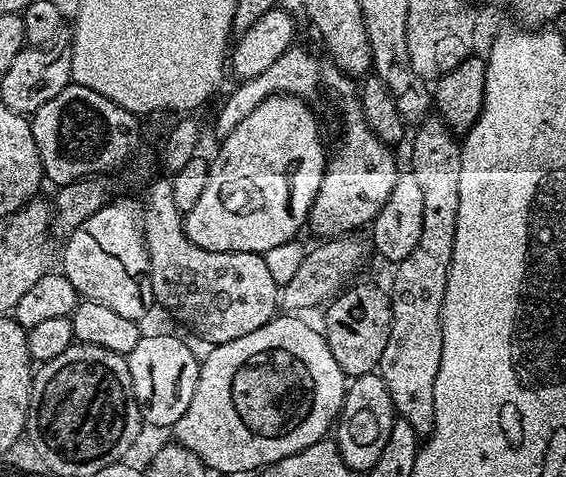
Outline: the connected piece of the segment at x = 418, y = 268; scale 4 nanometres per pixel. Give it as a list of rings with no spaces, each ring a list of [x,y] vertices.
[[[427,118],[413,132],[414,145],[410,148],[408,168],[416,174],[424,194],[424,226],[420,229],[416,250],[396,265],[394,281],[388,284],[392,326],[388,346],[384,346],[384,354],[380,354],[376,371],[388,386],[395,413],[412,422],[419,437],[426,438],[434,430],[436,374],[440,370],[440,350],[444,346],[442,307],[456,238],[462,149],[455,133],[440,119]]]

